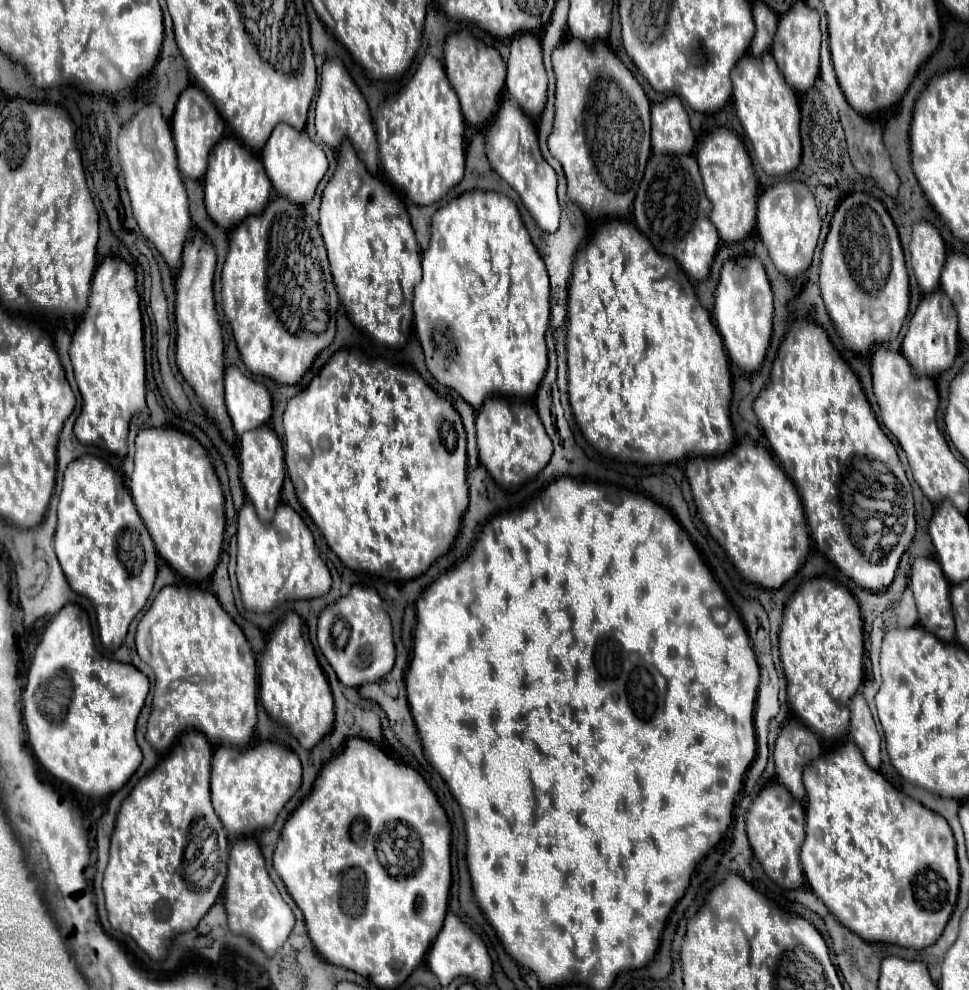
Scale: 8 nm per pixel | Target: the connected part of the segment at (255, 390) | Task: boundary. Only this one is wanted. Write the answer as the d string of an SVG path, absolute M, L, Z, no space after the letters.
M230 366L226 368L224 388L226 388L226 408L234 432L238 436L270 420L272 402L264 384L256 384L252 378L244 376L244 372L238 370L238 366Z

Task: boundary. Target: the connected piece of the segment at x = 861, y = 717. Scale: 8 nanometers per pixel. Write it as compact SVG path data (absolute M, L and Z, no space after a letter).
M860 692L850 698L850 734L856 746L862 750L866 762L878 770L880 766L880 736L870 708Z

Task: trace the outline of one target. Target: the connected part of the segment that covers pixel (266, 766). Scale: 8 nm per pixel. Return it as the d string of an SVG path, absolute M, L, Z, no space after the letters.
M264 740L254 746L220 746L212 760L212 804L230 836L270 828L302 782L302 762L286 746Z

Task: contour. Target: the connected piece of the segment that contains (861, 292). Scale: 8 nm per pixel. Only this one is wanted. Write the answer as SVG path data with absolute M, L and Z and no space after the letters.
M854 192L840 202L840 206L832 218L826 244L822 248L820 292L822 292L822 300L826 304L826 310L836 326L836 332L840 334L840 338L844 340L844 344L850 350L868 352L872 346L880 346L880 344L888 344L888 342L896 340L896 336L908 316L910 282L908 282L908 270L906 270L898 230L890 218L888 210L884 208L884 204L878 198L868 196L864 192Z

